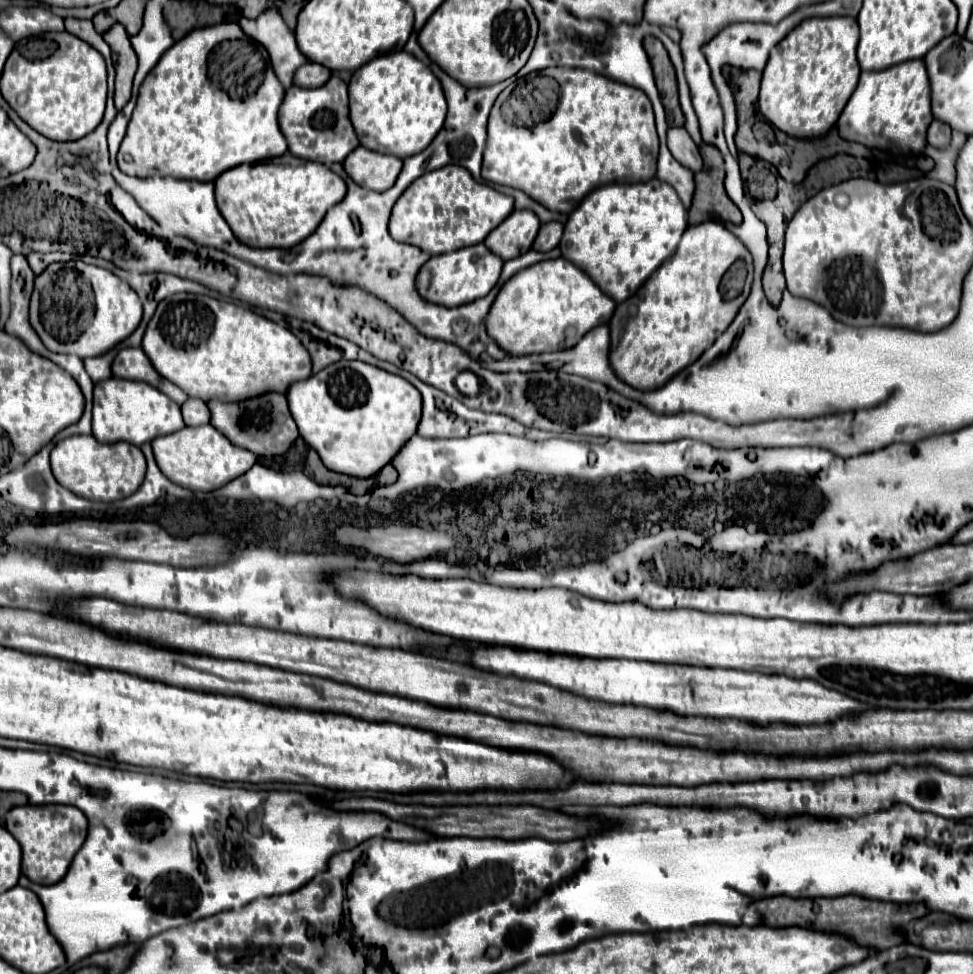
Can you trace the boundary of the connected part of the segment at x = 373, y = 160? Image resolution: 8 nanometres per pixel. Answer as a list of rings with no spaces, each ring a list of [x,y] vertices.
[[[357,146],[343,162],[343,168],[349,174],[349,178],[353,178],[353,182],[359,184],[361,188],[373,192],[389,190],[395,184],[401,166],[403,166],[401,158],[379,154],[363,146]]]

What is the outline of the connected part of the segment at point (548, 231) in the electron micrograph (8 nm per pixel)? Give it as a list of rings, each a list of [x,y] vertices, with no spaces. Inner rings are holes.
[[[547,222],[547,224],[541,224],[539,228],[539,234],[533,242],[533,248],[539,250],[539,252],[549,252],[553,250],[557,244],[559,244],[559,238],[563,234],[563,226],[559,222]]]

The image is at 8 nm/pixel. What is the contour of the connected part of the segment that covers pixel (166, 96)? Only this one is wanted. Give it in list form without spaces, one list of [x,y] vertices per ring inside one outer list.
[[[239,24],[197,28],[171,46],[141,84],[137,106],[117,154],[117,166],[127,176],[173,176],[183,180],[213,182],[221,172],[243,162],[261,162],[287,152],[287,142],[277,124],[277,110],[285,90],[275,78],[267,50],[247,38]]]

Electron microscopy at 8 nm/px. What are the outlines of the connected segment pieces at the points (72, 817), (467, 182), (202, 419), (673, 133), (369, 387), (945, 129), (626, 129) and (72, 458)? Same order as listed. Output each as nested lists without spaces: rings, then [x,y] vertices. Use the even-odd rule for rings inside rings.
[[[17,806],[5,814],[5,828],[15,836],[23,850],[21,872],[37,884],[55,884],[67,874],[67,868],[87,836],[87,818],[75,806]]]
[[[455,164],[419,176],[395,202],[389,234],[397,242],[405,242],[435,256],[453,252],[465,246],[481,244],[513,212],[513,198],[491,186],[479,184],[473,176]]]
[[[189,398],[181,406],[181,412],[183,412],[183,420],[187,426],[203,426],[211,420],[207,404],[203,400],[197,400],[197,398]]]
[[[671,128],[667,132],[667,146],[669,146],[673,158],[679,164],[683,164],[685,168],[689,168],[691,172],[699,172],[703,168],[699,148],[695,146],[695,142],[691,140],[691,136],[687,134],[685,128]]]
[[[339,360],[309,380],[291,384],[287,400],[301,438],[317,450],[323,464],[355,478],[371,478],[389,464],[421,420],[419,390],[401,376],[359,360]]]
[[[933,120],[933,124],[929,126],[929,132],[927,132],[927,140],[933,148],[943,150],[951,142],[951,128],[939,120]]]
[[[547,68],[543,72],[539,72],[541,76],[549,76],[549,78],[555,78],[555,82],[559,84],[559,92],[557,92],[557,98],[551,100],[551,110],[555,110],[549,118],[533,124],[531,128],[525,128],[525,126],[511,126],[505,122],[505,118],[501,116],[501,108],[495,106],[489,114],[487,123],[487,146],[485,146],[485,154],[483,154],[483,172],[481,176],[493,184],[501,184],[501,186],[511,186],[511,188],[517,188],[521,192],[525,192],[529,198],[533,198],[535,202],[539,202],[541,206],[545,206],[547,210],[553,210],[553,212],[573,212],[579,202],[593,190],[597,190],[599,186],[607,186],[607,184],[637,184],[637,182],[647,182],[649,178],[655,176],[657,172],[657,152],[659,152],[659,138],[657,138],[657,132],[655,132],[655,118],[653,118],[653,108],[651,108],[651,102],[647,98],[647,94],[643,94],[639,88],[631,88],[631,86],[625,86],[625,84],[619,84],[615,80],[609,80],[605,76],[599,76],[595,72],[589,72],[589,70],[581,70],[581,68]]]
[[[71,436],[51,450],[51,470],[57,482],[73,494],[93,502],[115,502],[135,494],[143,484],[145,456],[127,442],[101,444],[93,436]]]

